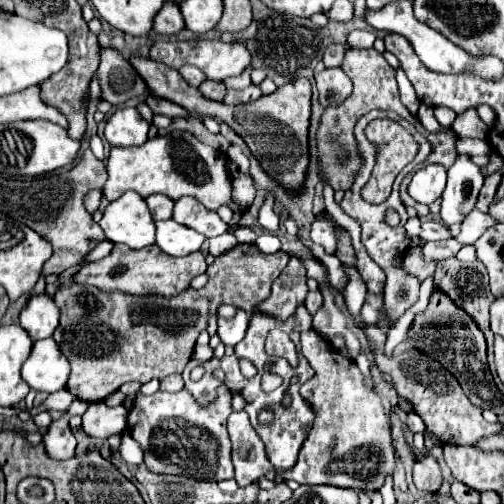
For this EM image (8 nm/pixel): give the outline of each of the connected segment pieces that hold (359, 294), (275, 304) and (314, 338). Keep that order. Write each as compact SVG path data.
M343 266L345 274L347 274L347 284L343 288L343 300L345 300L345 308L351 316L359 316L360 310L365 300L365 282L361 280L359 272L351 266Z
M291 254L287 268L281 272L281 276L273 282L271 296L263 300L257 310L275 316L277 320L287 320L295 308L305 300L307 296L307 276L305 266L301 264L301 258Z
M317 330L301 332L301 354L315 370L315 376L301 386L303 400L313 406L315 424L299 452L297 464L283 472L283 480L313 486L333 484L365 492L379 490L385 476L395 468L391 428L381 398L375 392L369 394L357 364L337 352Z

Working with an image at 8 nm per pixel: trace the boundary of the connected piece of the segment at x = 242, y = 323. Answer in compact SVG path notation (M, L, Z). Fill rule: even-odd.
M237 308L237 314L229 320L219 320L217 334L221 336L221 342L227 346L235 346L239 340L243 340L245 330L249 324L249 314L241 308Z

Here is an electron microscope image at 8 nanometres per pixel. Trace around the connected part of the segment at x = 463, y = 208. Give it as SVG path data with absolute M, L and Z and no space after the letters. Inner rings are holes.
M469 154L457 156L455 164L449 168L447 186L443 190L441 220L451 224L461 224L465 214L475 208L477 194L483 186L481 168L471 160Z

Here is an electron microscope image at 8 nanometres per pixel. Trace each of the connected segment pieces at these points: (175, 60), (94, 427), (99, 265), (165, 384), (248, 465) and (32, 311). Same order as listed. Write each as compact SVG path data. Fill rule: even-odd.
M161 40L161 42L155 42L151 46L151 58L171 66L171 68L181 68L185 64L191 64L191 66L197 66L199 70L203 70L203 74L209 78L209 80L225 80L225 78L233 78L233 76L239 76L249 64L251 64L251 54L249 50L239 44L239 42L231 42L231 44L225 44L221 40L185 40L185 42L173 42L173 40Z
M105 402L89 404L83 414L83 430L93 438L109 438L111 434L121 434L127 428L125 406L109 408Z
M115 244L109 256L97 260L97 262L85 264L79 272L73 274L73 280L77 284L89 284L89 286L103 288L105 292L121 290L125 294L139 294L139 296L157 294L157 296L171 298L171 296L177 296L183 290L187 290L191 280L197 274L203 274L205 268L207 268L207 262L201 252L193 252L185 258L173 258L173 256L167 256L165 252L161 252L161 248L157 248L155 244L151 244L143 250L131 250L127 246Z
M173 374L173 376L167 376L165 380L161 380L161 390L169 390L169 392L177 392L183 388L183 378L181 374Z
M233 412L229 416L227 428L233 442L235 480L241 488L249 486L257 478L263 478L267 472L275 472L273 464L269 464L261 438L249 424L247 412Z
M47 294L31 296L25 308L21 310L19 324L33 340L49 338L59 324L59 308Z

